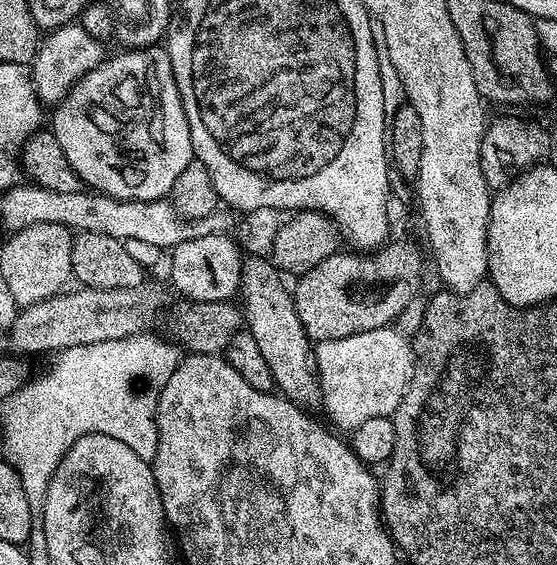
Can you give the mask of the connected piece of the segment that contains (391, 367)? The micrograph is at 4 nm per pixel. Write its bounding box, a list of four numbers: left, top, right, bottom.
[315,324,414,432]

